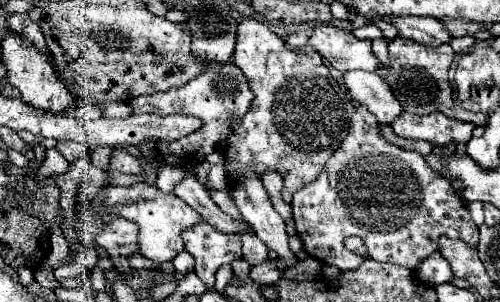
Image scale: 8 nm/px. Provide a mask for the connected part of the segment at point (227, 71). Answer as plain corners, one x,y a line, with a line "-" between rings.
228,62
228,64
212,64
212,68
206,68
200,76
196,76
194,80
190,80
188,84
180,88
172,88
168,92
158,92
150,96
138,96
130,100
130,106
132,106
132,114
144,114
144,112
186,114
186,116
196,116
202,120
202,126
196,132
182,136
180,140
156,142
158,158
164,164
190,172
198,166
198,162
204,162
206,156
212,154
220,142
228,140
228,136
232,134
230,118
244,116
252,104
252,98
254,94
248,86
248,80
244,80
244,74
240,72
240,68
236,68
236,64

